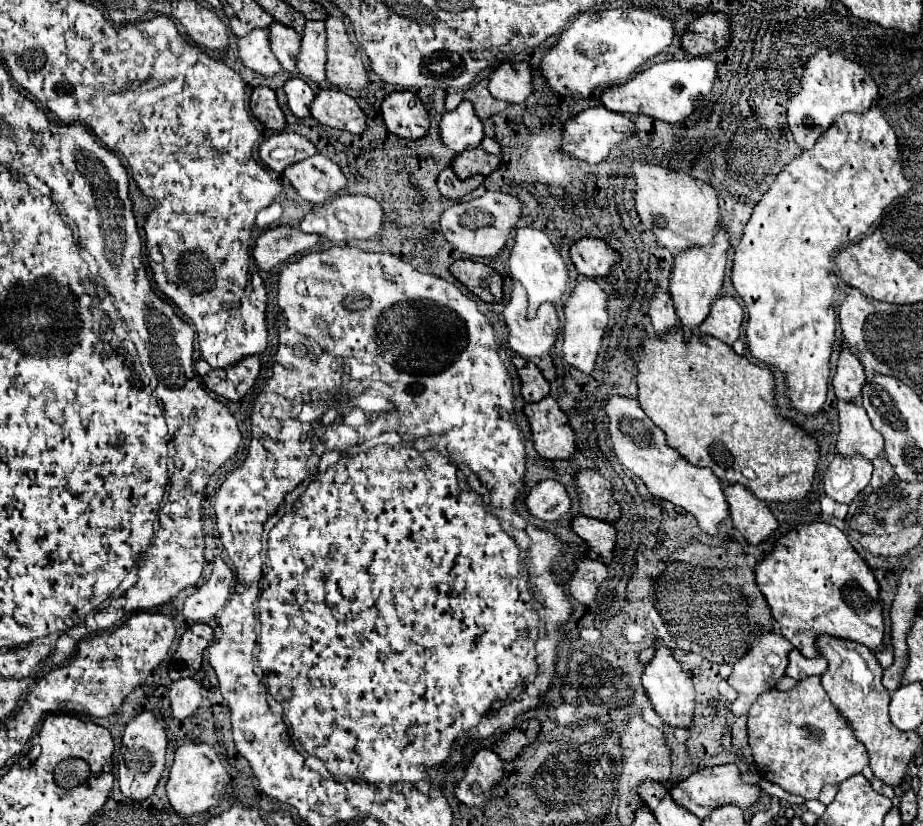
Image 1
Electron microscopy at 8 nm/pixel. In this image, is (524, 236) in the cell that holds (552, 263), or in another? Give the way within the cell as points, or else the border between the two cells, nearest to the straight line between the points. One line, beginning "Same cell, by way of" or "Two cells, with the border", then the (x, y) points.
Same cell, by way of (533, 256)

